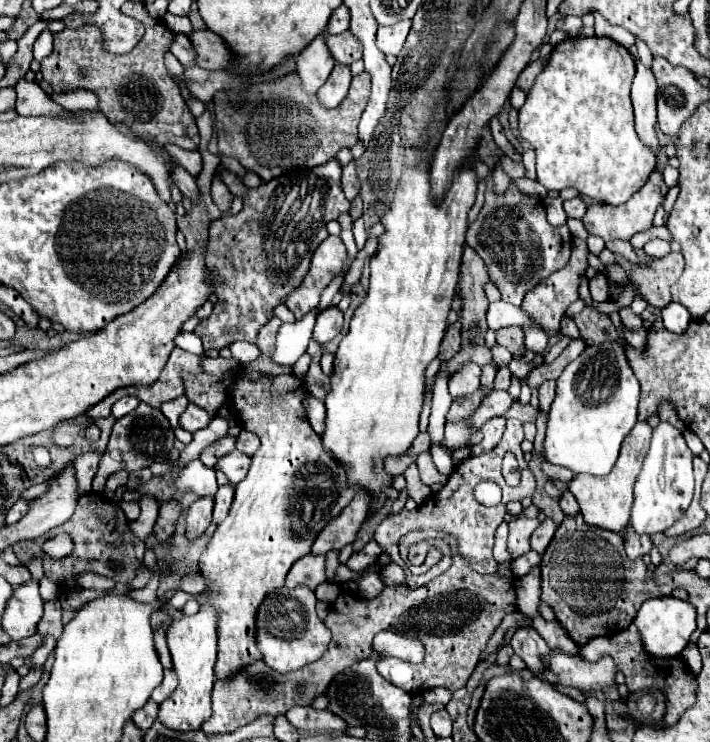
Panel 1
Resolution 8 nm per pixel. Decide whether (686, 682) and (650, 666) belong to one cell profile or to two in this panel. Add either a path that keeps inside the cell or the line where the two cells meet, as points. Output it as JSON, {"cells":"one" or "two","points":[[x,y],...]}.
{"cells":"one","points":[[668,672]]}

